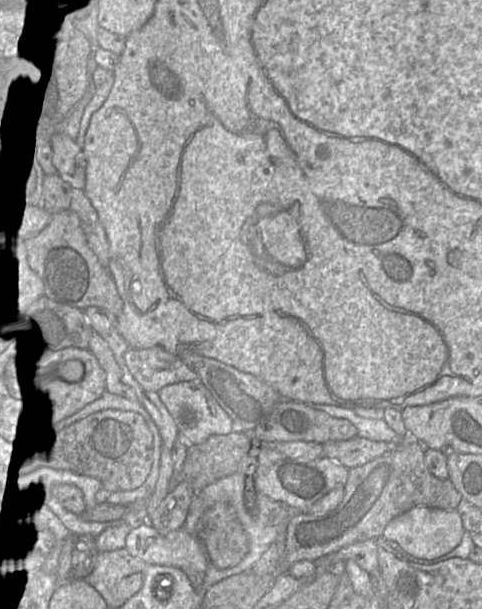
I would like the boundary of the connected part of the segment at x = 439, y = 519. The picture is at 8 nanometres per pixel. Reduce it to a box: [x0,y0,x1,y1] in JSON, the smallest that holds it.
[382,506,465,559]

